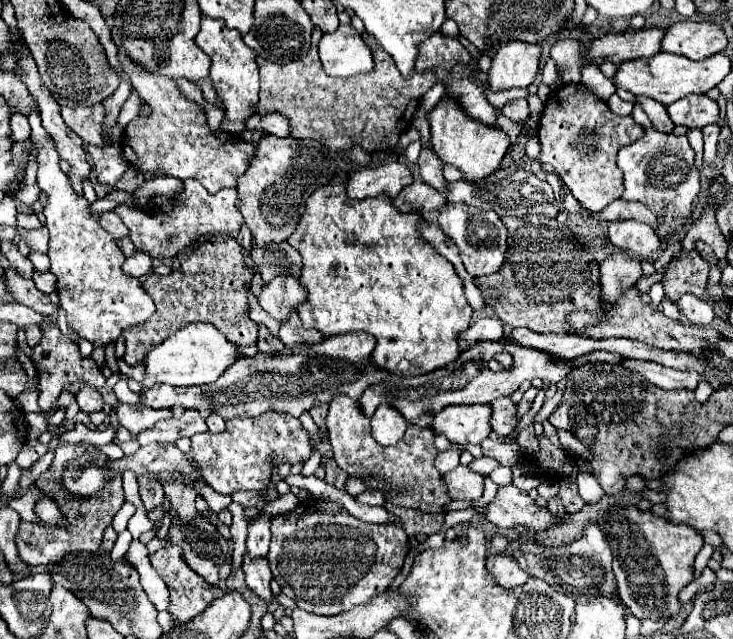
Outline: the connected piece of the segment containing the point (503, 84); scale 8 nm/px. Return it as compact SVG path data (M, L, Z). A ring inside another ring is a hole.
M506 42L492 54L488 84L492 90L508 90L514 86L526 88L538 74L542 46L526 42Z

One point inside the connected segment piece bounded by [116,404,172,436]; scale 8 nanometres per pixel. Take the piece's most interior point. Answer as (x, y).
(134, 418)

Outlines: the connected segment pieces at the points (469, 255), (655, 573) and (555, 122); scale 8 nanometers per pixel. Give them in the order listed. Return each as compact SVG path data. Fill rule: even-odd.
M444 204L440 208L438 224L444 234L450 236L452 242L458 246L464 266L470 274L494 274L500 270L506 252L506 228L496 212L468 204Z
M622 508L616 514L608 516L600 524L614 556L614 574L616 574L616 584L618 584L618 594L620 600L628 606L628 610L638 618L650 618L650 620L660 620L660 618L674 618L682 610L682 602L678 598L680 590L688 586L694 580L694 558L704 546L702 536L686 524L668 524L664 518L658 518L650 512L640 512L638 508Z
M566 84L560 90L552 92L548 98L548 104L544 106L542 118L540 118L540 130L538 140L542 146L540 160L548 162L556 168L556 174L564 180L564 184L570 188L574 198L590 212L602 212L610 202L622 196L622 172L616 166L616 154L620 148L632 144L644 134L642 126L638 126L632 116L618 116L614 114L608 104L600 98L596 98L584 84Z

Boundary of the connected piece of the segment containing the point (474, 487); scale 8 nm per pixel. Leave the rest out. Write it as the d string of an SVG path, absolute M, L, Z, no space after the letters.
M458 466L456 470L444 474L444 486L450 500L478 500L484 488L484 476Z

